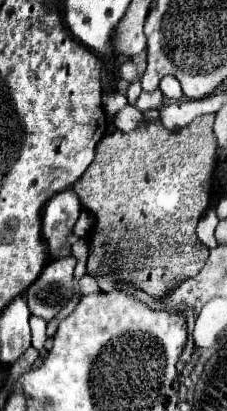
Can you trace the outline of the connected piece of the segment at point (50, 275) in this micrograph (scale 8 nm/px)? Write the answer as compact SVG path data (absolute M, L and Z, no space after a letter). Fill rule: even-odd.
M72 256L46 264L38 280L24 294L32 316L40 316L50 322L58 314L58 310L68 304L68 300L72 298L74 266L76 262Z

